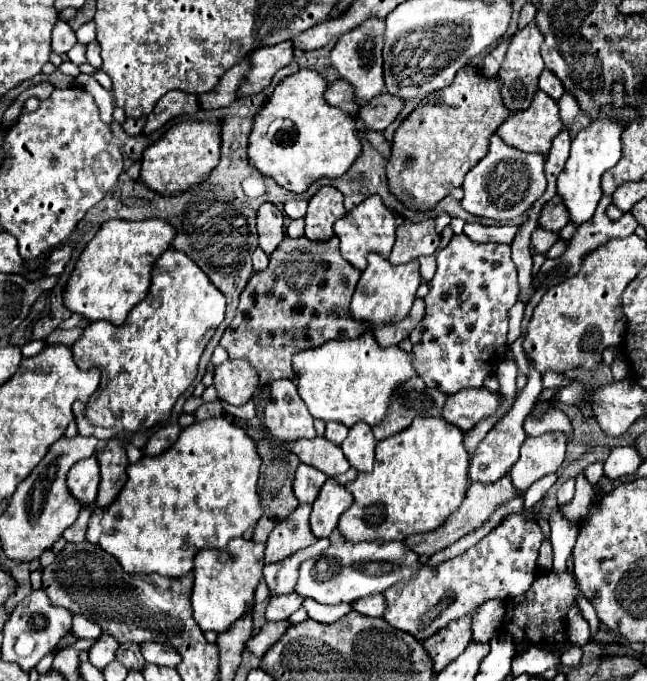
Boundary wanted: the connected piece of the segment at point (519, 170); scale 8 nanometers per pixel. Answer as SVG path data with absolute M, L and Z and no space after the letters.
M492 135L488 155L480 159L464 177L462 207L476 217L488 217L496 221L506 221L524 215L524 211L528 211L532 203L544 195L544 163L546 157L542 153L526 153L514 149L506 145L498 135Z

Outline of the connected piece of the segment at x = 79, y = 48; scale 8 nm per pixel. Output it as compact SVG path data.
M77 42L74 47L70 49L68 59L70 59L72 63L76 63L76 65L84 65L84 63L86 63L86 46L80 45L80 43Z

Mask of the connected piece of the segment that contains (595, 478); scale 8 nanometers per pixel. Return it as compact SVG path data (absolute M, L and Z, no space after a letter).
M596 461L596 463L592 463L592 465L588 465L586 467L586 477L588 477L588 481L592 483L592 485L596 485L598 481L600 481L600 477L602 477L602 461Z

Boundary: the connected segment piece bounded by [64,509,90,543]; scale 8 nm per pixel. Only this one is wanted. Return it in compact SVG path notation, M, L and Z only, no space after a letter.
M82 509L80 519L78 519L72 527L68 527L68 529L64 531L64 539L70 541L70 543L80 543L80 541L84 541L88 519L90 519L90 509Z

